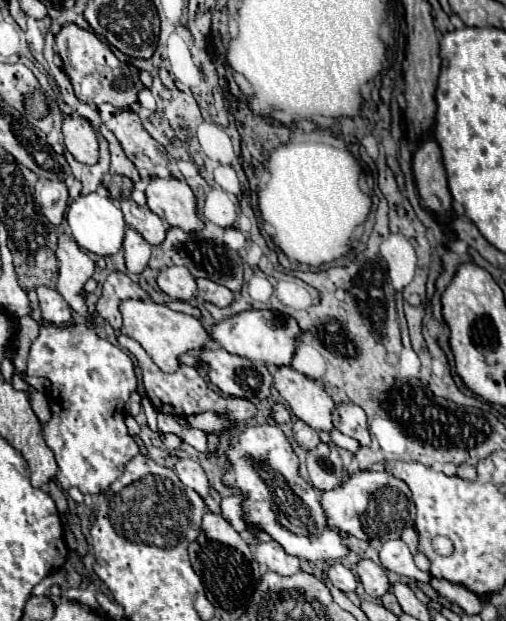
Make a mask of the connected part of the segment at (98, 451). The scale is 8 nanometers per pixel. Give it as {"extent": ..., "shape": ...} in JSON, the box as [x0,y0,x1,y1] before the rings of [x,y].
{"extent":[26,322,138,496],"shape":[[[86,322],[74,326],[42,324],[38,338],[30,348],[26,374],[50,380],[52,418],[48,424],[44,424],[42,436],[46,446],[54,452],[58,464],[58,484],[64,490],[76,486],[82,494],[96,496],[98,492],[104,492],[116,478],[124,474],[124,466],[138,454],[138,446],[124,426],[124,404],[130,392],[136,390],[136,374],[130,356],[116,344],[100,338]]]}

